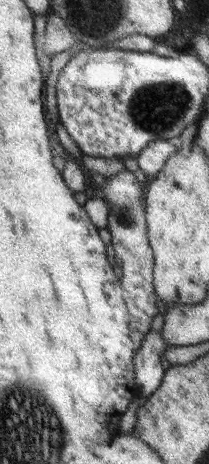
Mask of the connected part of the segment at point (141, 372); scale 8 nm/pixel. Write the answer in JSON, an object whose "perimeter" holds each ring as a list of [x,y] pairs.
{"perimeter":[[[151,332],[142,343],[136,356],[136,383],[141,386],[139,396],[151,396],[161,385],[165,368],[161,358],[165,356],[167,347],[160,332]]]}

